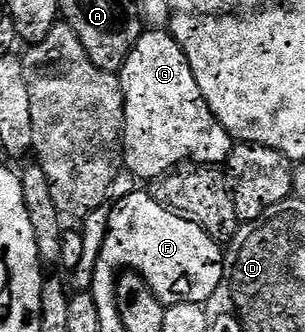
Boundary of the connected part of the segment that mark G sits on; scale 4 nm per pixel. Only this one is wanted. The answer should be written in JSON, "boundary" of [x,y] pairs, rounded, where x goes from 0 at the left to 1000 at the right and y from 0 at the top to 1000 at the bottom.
{"boundary":[[[479,90],[469,93],[466,111],[446,127],[446,139],[420,163],[420,175],[407,187],[393,220],[400,247],[400,280],[407,283],[407,355],[410,373],[400,377],[400,440],[407,449],[407,506],[420,521],[430,518],[439,530],[456,530],[475,548],[502,548],[525,533],[561,518],[564,509],[584,503],[587,494],[633,488],[643,494],[695,494],[728,500],[751,485],[754,464],[767,452],[770,425],[761,419],[748,392],[734,392],[734,380],[721,380],[721,367],[695,343],[695,331],[682,331],[682,307],[669,307],[669,283],[656,283],[656,259],[643,259],[643,223],[630,223],[630,199],[616,199],[616,175],[603,163],[603,151],[570,111],[544,90]]]}

